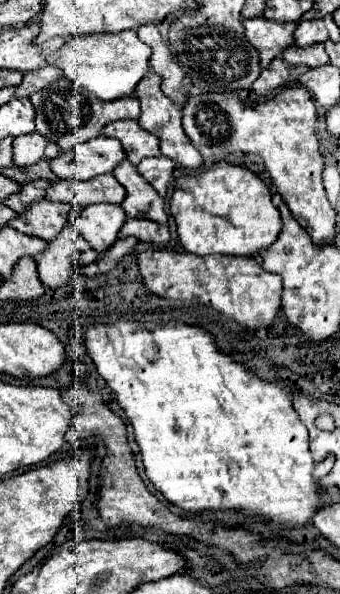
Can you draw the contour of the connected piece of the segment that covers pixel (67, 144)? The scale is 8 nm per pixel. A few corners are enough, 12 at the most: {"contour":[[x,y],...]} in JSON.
{"contour":[[53,82],[33,94],[37,132],[61,152],[135,120],[139,100],[103,100]]}

